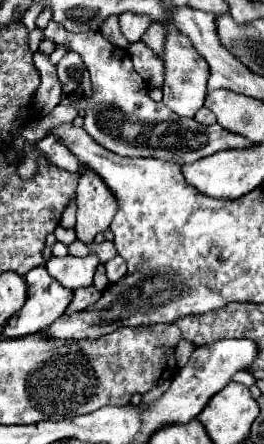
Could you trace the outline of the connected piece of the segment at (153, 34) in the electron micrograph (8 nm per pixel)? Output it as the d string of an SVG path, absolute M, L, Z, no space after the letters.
M153 23L151 27L149 27L149 31L141 37L141 41L149 47L149 49L153 49L159 57L163 55L163 43L165 43L165 31L163 31L163 27L159 25L159 23Z

